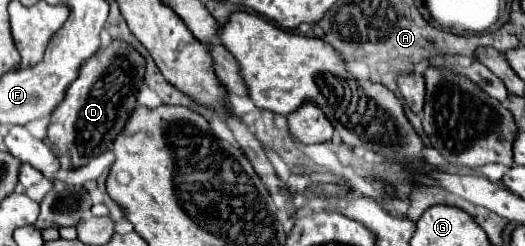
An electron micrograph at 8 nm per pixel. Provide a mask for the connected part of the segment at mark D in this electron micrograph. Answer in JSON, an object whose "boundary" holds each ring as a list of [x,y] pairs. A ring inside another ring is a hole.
{"boundary":[[[112,42],[108,50],[98,50],[80,68],[80,76],[68,86],[64,100],[50,114],[48,144],[58,158],[66,158],[72,168],[80,168],[94,156],[110,148],[126,118],[138,106],[136,94],[144,80],[144,58],[124,42]]]}

